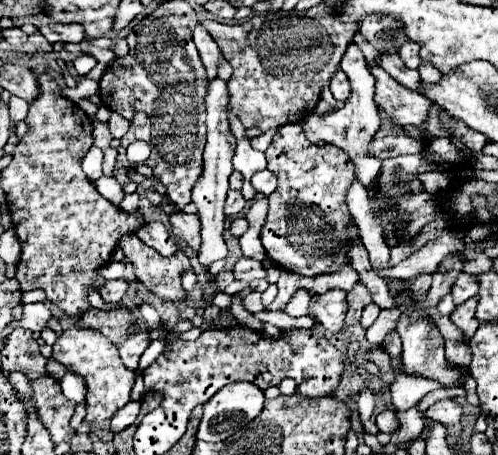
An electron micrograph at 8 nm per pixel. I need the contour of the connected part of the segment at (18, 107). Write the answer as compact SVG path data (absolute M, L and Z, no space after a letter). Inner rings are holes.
M12 96L12 98L10 98L10 120L12 120L14 124L18 124L20 120L26 118L26 112L28 112L28 102L22 100L22 98Z

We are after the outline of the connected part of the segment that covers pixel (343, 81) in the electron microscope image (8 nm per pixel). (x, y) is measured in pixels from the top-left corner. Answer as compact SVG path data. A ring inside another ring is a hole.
M342 70L336 72L336 76L332 78L330 90L332 90L334 98L340 100L340 102L346 102L350 98L350 82L348 82L348 76Z

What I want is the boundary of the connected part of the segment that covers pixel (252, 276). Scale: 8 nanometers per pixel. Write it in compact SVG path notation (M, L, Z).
M240 258L236 262L236 266L232 268L234 272L234 278L236 280L242 280L242 282L252 282L252 280L258 280L258 278L266 278L266 270L260 262L252 260L252 258Z

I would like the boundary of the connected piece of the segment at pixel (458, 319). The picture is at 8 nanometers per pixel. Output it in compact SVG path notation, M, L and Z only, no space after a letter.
M470 298L470 300L466 300L464 304L458 304L458 306L454 308L454 312L450 314L450 320L452 320L460 330L464 330L466 338L474 336L476 328L480 326L480 322L478 322L478 318L474 316L474 312L476 312L476 300Z

